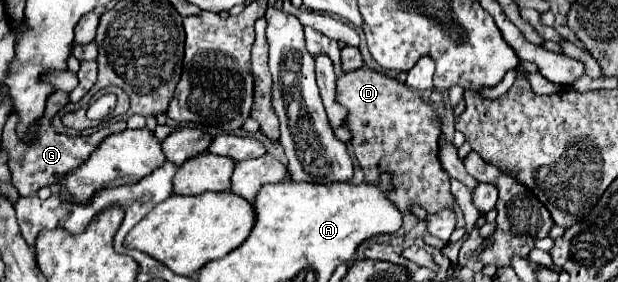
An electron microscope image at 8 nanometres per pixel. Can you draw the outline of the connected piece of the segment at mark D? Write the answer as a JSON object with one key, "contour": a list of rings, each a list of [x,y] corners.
{"contour":[[[367,66],[337,78],[337,102],[347,108],[343,126],[351,132],[351,146],[367,182],[375,184],[381,172],[391,172],[395,192],[391,192],[389,198],[403,214],[413,216],[413,204],[425,208],[427,214],[455,208],[455,198],[449,192],[449,176],[439,164],[441,128],[431,122],[435,112],[429,104],[395,78],[379,74]]]}

